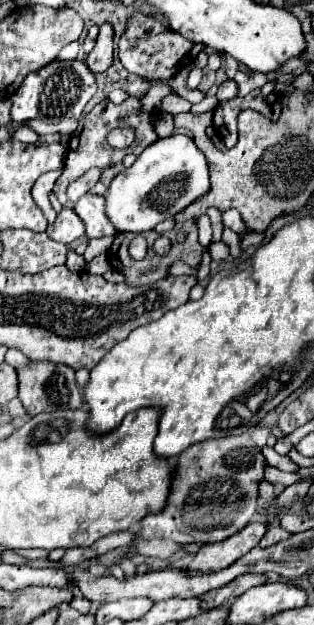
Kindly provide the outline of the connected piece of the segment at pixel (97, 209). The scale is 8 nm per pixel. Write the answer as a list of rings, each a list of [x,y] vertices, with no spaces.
[[[85,194],[77,204],[75,212],[83,220],[87,228],[87,238],[103,238],[103,236],[115,236],[117,230],[105,216],[105,198],[97,194]]]

